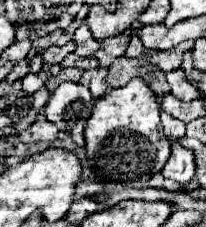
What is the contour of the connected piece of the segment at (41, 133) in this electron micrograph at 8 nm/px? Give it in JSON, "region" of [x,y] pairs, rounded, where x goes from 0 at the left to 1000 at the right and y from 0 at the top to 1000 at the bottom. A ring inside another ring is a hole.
{"region":[[[199,502],[141,573],[92,590],[92,608],[102,608],[112,634],[160,634],[160,626],[189,626],[189,617],[257,626],[257,617],[277,617],[277,590],[286,590],[286,573],[267,555],[228,546],[228,520]]]}

